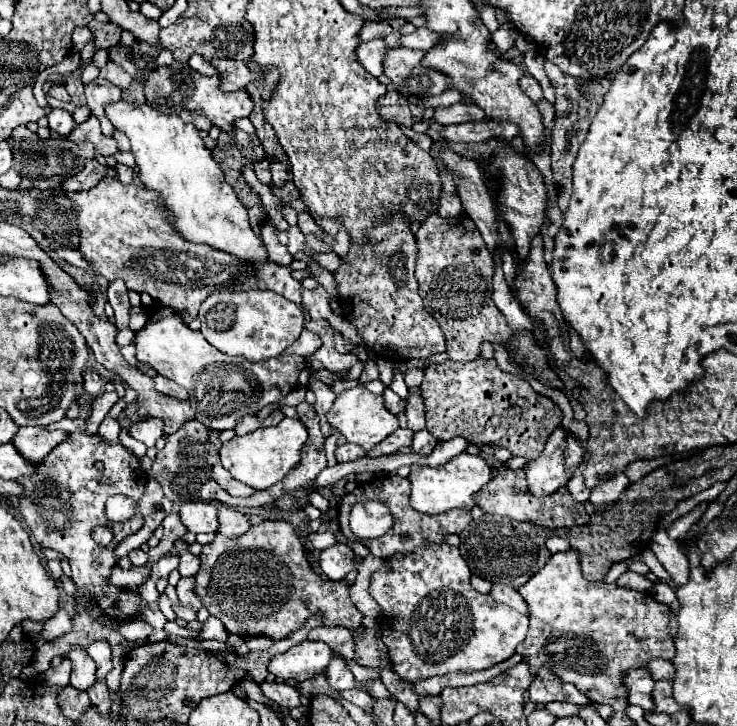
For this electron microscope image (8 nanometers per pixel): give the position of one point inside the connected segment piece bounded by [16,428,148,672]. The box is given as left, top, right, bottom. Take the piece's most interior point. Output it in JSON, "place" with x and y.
{"place":[65,498]}

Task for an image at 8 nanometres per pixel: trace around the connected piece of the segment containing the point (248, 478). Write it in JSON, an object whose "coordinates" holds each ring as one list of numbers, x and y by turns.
{"coordinates":[[284,418,278,426,258,428,246,436,234,436,220,448,222,466,242,484,254,486,254,490,266,490,272,484,286,478,286,474,300,464,300,452,308,440,308,432,302,420]]}

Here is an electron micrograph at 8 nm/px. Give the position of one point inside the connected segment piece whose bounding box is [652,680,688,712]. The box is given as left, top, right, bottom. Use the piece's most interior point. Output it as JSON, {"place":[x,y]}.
{"place":[663,702]}

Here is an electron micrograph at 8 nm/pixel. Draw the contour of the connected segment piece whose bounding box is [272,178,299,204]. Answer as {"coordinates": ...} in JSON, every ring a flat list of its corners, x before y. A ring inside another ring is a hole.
{"coordinates":[[290,178,281,188,272,186,272,192,285,204,288,204,294,199,299,199,299,192,292,181,292,178]]}

